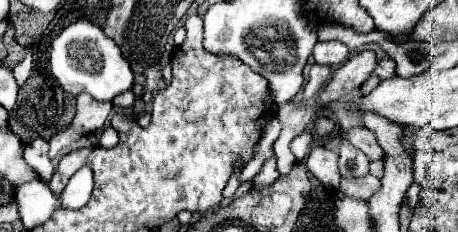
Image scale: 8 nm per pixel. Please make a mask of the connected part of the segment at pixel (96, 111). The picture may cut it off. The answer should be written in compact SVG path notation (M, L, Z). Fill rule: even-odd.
M80 93L78 97L78 109L76 109L76 117L70 123L68 129L60 131L58 135L54 135L50 139L50 157L54 159L64 147L70 147L74 141L78 141L82 135L88 135L92 131L98 131L104 127L110 111L112 111L112 103L106 101L98 101L94 97L90 97L88 93Z

